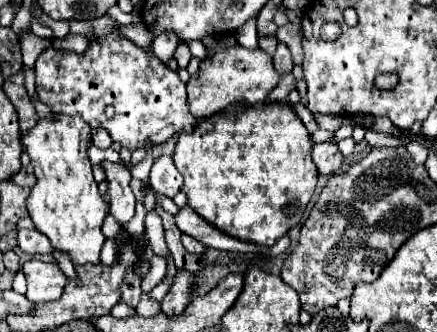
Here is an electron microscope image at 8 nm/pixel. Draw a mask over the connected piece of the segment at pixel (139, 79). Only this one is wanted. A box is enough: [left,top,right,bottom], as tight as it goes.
[36,38,198,152]

